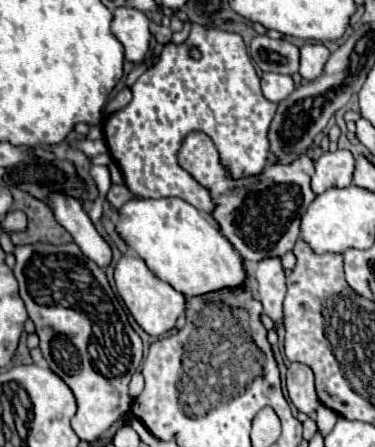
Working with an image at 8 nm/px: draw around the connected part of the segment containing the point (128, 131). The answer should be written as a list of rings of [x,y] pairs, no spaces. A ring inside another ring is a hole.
[[[194,25],[190,37],[182,45],[168,43],[152,69],[146,69],[138,81],[132,85],[132,101],[106,117],[102,131],[106,137],[106,145],[110,149],[112,159],[124,173],[124,183],[132,193],[148,199],[160,197],[180,197],[194,205],[202,213],[210,213],[214,209],[210,195],[202,189],[184,169],[176,163],[176,151],[182,139],[190,131],[204,131],[212,137],[220,151],[222,163],[228,167],[232,177],[258,175],[268,161],[268,125],[276,115],[276,105],[262,95],[260,79],[250,61],[246,45],[240,35],[226,33],[220,29],[204,29],[202,25]],[[196,47],[200,51],[200,59],[190,55],[190,49]]]

